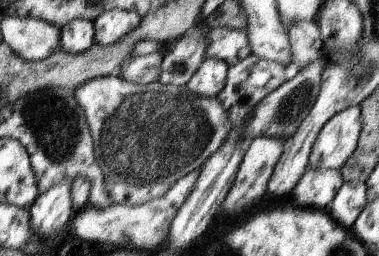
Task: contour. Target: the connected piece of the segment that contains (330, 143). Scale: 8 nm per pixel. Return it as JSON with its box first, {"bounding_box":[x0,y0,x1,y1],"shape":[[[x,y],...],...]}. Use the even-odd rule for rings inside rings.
{"bounding_box":[308,106,361,169],"shape":[[[360,106],[339,111],[315,139],[310,150],[308,169],[340,169],[354,153],[361,129]]]}

